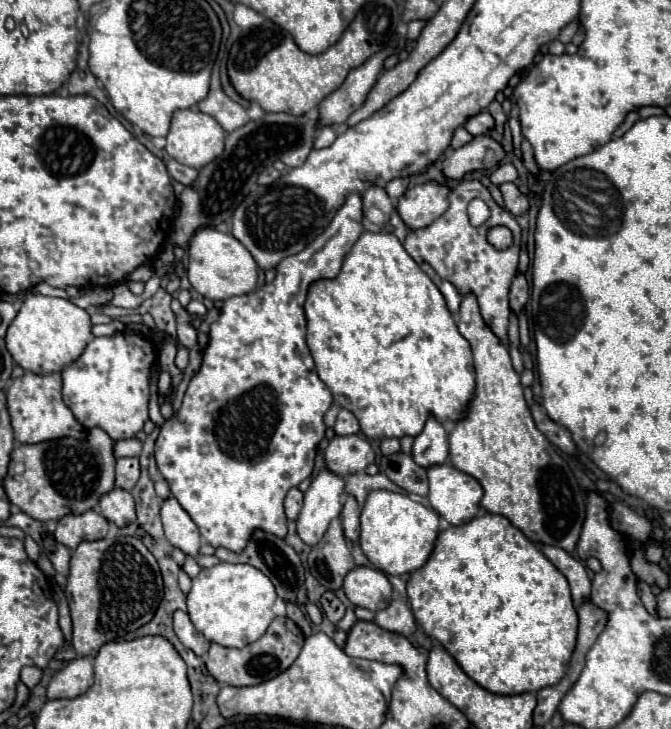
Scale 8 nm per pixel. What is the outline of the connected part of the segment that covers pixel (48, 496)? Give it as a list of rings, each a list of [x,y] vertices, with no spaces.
[[[92,427],[86,439],[62,437],[36,444],[16,444],[4,489],[12,505],[38,521],[58,521],[68,513],[86,513],[102,495],[114,489],[114,439],[106,431]]]

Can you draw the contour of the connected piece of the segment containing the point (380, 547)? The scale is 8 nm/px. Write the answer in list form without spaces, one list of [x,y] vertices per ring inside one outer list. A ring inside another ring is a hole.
[[[372,491],[362,507],[360,525],[364,555],[386,575],[404,575],[420,569],[428,561],[438,537],[438,513],[410,499],[406,493]]]

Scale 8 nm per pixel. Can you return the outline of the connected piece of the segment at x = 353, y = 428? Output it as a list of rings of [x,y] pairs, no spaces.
[[[340,409],[334,431],[336,431],[336,435],[354,435],[360,431],[360,423],[348,409]]]

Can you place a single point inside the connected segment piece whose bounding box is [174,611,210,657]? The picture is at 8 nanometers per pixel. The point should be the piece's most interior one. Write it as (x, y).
(189, 636)

